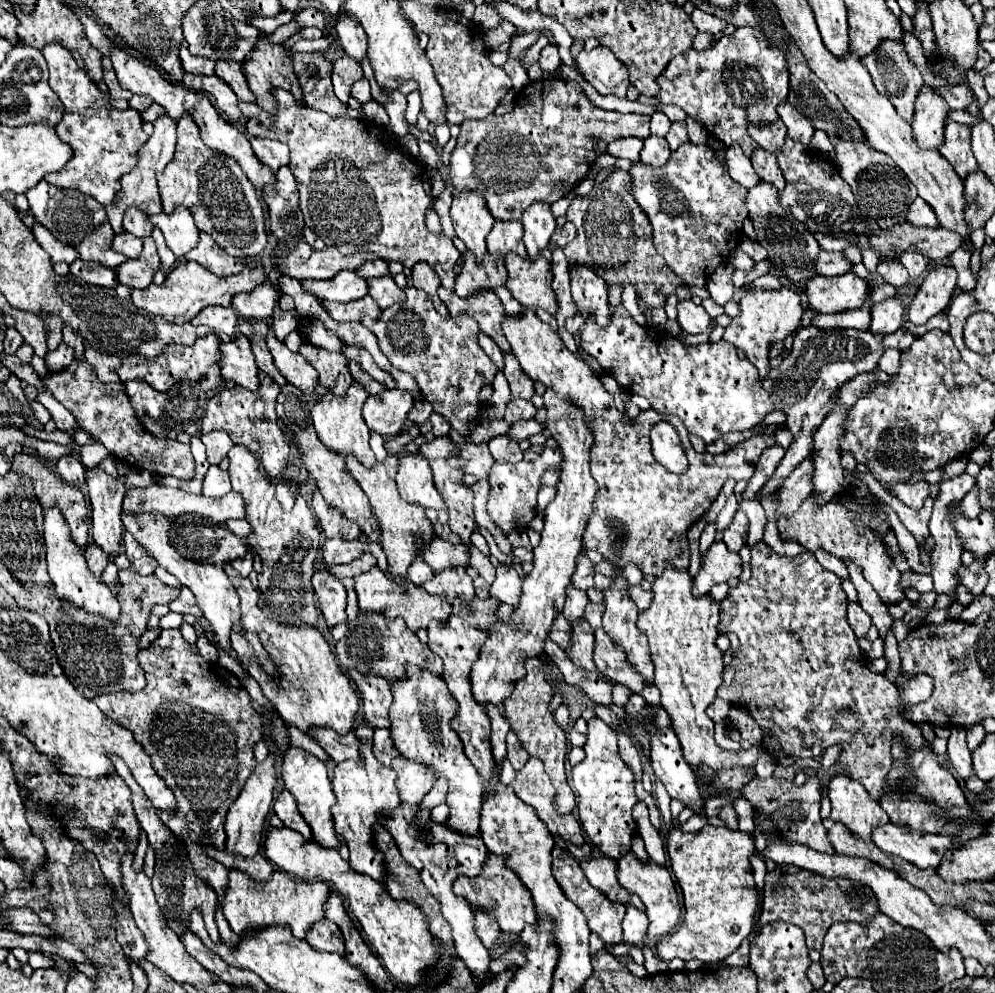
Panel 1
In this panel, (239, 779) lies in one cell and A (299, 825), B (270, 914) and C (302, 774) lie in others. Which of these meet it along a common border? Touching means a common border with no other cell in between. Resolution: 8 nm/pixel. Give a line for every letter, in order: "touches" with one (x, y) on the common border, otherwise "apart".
A: apart
B: touches (226, 885)
C: apart

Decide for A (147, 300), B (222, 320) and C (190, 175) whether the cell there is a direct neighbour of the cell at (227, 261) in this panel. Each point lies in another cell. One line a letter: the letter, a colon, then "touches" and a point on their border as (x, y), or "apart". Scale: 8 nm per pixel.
A: touches (213, 271)
B: apart
C: touches (220, 245)

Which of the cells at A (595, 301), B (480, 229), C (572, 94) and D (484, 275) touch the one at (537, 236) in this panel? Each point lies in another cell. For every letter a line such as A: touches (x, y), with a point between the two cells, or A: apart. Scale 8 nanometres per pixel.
A: apart
B: apart
C: touches (532, 204)
D: apart

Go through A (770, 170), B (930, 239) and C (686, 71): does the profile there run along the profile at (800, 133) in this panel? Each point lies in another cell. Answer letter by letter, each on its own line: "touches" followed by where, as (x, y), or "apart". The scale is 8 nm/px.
A: apart
B: touches (795, 140)
C: touches (779, 106)

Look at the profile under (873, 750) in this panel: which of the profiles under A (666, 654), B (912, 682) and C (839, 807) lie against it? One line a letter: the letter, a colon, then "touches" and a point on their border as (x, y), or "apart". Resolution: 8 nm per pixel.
A: touches (720, 682)
B: touches (898, 700)
C: touches (862, 785)

